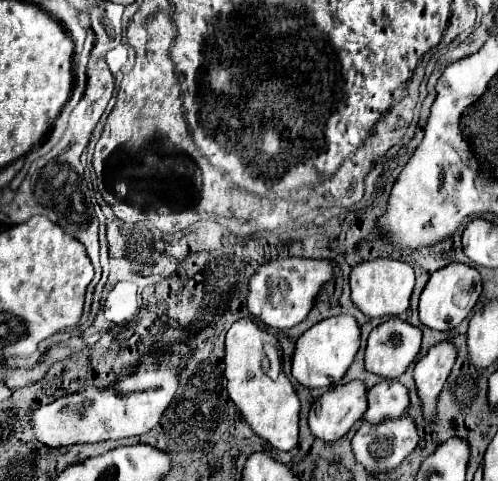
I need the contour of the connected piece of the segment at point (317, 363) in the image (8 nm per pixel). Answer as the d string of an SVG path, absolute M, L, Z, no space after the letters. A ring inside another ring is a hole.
M349 315L331 317L331 319L317 323L315 327L311 327L297 341L297 347L295 347L293 377L297 379L297 383L307 389L321 389L321 391L329 389L331 383L333 385L341 383L341 379L345 377L349 365L353 363L353 359L359 351L359 335L361 335L361 331L357 327L357 321ZM327 375L333 375L333 381L329 381Z

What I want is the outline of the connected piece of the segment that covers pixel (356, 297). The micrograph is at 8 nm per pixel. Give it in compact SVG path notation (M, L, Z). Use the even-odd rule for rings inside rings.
M371 259L351 271L351 299L353 305L369 319L399 317L409 307L409 297L415 285L413 267L393 259Z

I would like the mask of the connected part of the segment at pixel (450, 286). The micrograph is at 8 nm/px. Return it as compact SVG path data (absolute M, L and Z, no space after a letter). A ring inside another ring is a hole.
M463 263L447 265L435 271L429 283L425 285L419 299L419 321L433 331L455 329L471 313L479 295L481 295L481 277L473 267L463 265Z

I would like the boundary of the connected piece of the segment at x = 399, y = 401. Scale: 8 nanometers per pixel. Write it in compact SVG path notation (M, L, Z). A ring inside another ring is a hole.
M381 381L367 391L367 411L363 419L373 425L387 419L399 419L407 405L407 389L399 381Z

